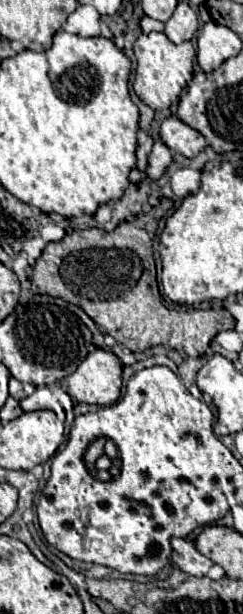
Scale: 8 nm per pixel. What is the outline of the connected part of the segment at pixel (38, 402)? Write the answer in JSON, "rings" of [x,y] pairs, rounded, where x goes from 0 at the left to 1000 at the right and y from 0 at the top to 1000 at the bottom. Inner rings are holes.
{"rings":[[[156,629],[148,638],[132,645],[107,645],[82,651],[82,661],[99,671],[132,671],[132,668],[214,668],[239,674],[239,684],[263,687],[263,664],[247,661],[247,655],[222,648],[214,635],[198,629]]]}

